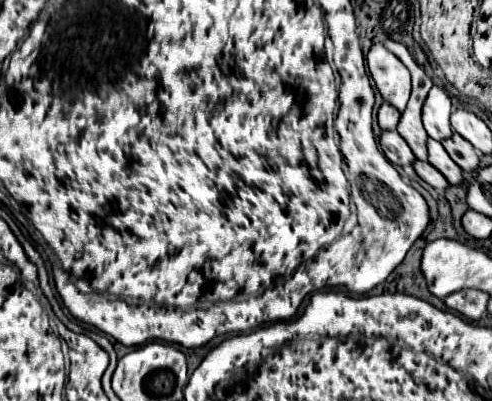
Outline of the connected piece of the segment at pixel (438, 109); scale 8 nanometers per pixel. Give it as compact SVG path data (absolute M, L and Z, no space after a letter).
M433 86L425 104L423 104L423 126L425 126L427 134L435 140L449 138L453 134L449 116L451 116L449 94L443 88Z

